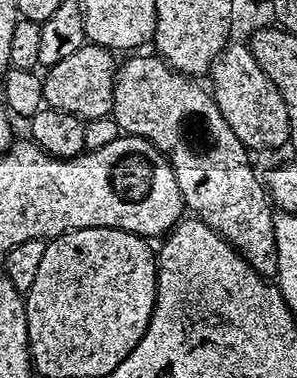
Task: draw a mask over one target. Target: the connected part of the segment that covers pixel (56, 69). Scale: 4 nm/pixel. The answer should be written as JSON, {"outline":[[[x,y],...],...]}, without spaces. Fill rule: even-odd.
{"outline":[[[84,43],[73,55],[50,66],[43,77],[43,100],[50,108],[76,113],[84,122],[108,116],[113,107],[113,91],[117,72],[116,54],[99,45]]]}

